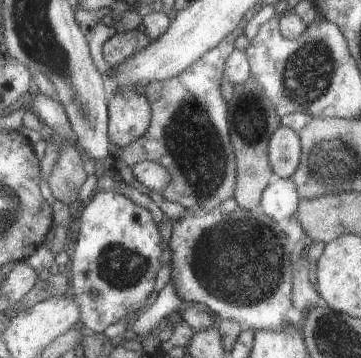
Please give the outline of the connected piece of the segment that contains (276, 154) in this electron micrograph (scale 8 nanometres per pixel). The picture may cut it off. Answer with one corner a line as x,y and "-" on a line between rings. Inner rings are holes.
282,127
270,139
270,161
276,179
290,179
302,163
304,145
298,131

